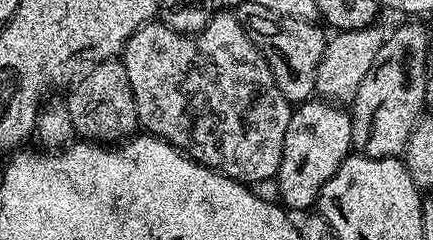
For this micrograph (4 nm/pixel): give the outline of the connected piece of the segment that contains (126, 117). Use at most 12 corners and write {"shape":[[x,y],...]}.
{"shape":[[121,60],[91,65],[64,100],[79,138],[139,128]]}

